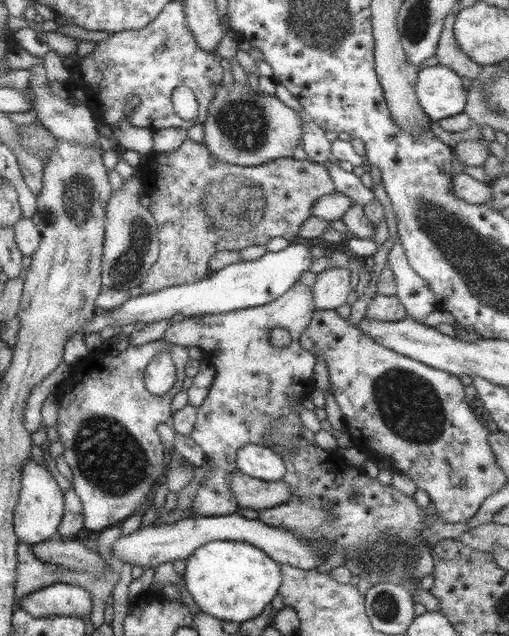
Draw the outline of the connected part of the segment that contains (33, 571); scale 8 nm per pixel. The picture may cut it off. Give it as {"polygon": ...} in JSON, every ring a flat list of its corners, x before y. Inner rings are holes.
{"polygon":[[19,543,18,549,18,578,16,583,17,610,21,608,24,595,35,590,57,582,59,566,54,564,42,564,34,558,31,547,27,544]]}

